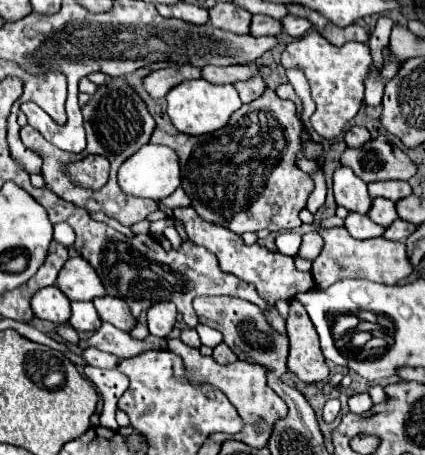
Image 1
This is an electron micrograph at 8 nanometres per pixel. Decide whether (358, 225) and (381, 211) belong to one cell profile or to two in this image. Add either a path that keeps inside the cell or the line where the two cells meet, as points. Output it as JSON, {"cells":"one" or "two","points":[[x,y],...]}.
{"cells":"two","points":[[368,215],[374,222],[376,222],[376,224],[380,224],[380,226],[383,226],[385,229]]}

